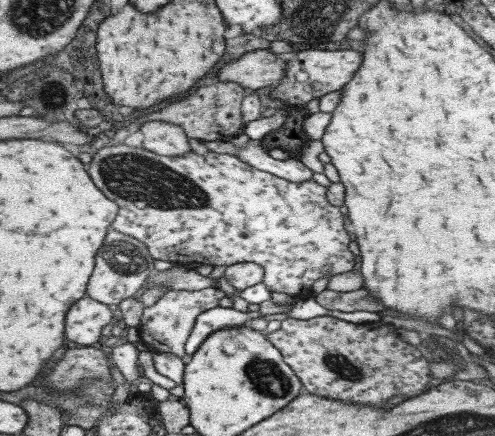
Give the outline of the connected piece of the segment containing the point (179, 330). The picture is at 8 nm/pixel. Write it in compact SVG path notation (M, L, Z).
M206 287L200 290L167 290L155 303L147 308L142 309L142 314L137 325L139 341L147 347L150 352L172 353L177 357L181 357L186 360L187 355L183 351L184 344L191 331L192 323L195 321L200 313L203 313L206 309L211 309L217 306L217 301L224 296L224 293L219 287Z

